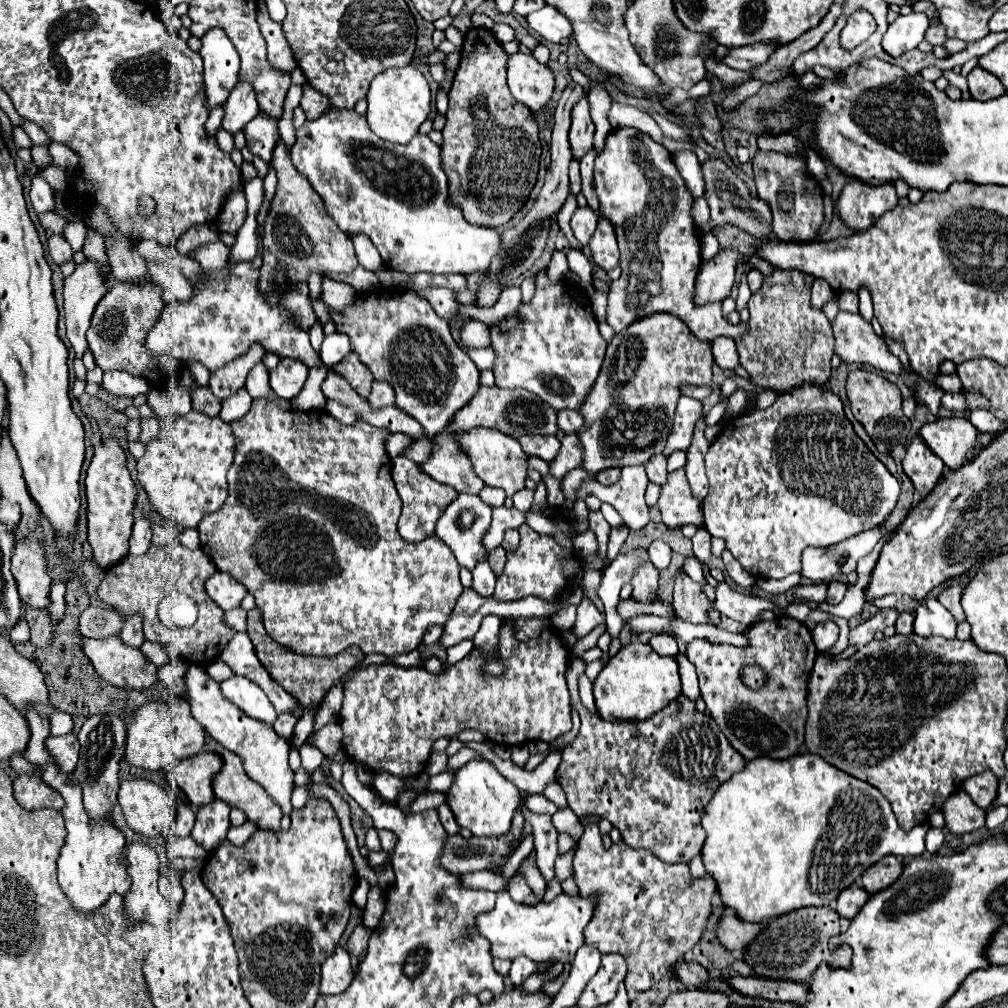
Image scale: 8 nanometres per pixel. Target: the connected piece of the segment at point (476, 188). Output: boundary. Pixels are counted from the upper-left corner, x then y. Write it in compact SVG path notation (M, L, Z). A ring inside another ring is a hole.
M476 28L466 34L466 42L462 46L462 60L454 76L454 84L450 90L450 106L446 112L446 126L442 130L444 144L440 152L442 170L448 178L448 198L454 206L462 208L464 218L470 224L500 228L504 226L528 200L530 190L536 184L538 162L540 162L540 140L538 126L528 106L518 102L504 80L508 54L494 40L492 32Z

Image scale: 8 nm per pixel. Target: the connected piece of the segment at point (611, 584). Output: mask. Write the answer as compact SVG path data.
M634 550L626 556L618 556L602 572L602 580L600 580L600 586L598 586L598 598L602 600L602 604L606 608L606 626L608 626L608 632L612 634L612 638L620 636L620 628L624 624L624 620L616 612L616 606L620 602L620 588L622 588L624 582L630 582L632 572L644 560L648 560L646 550Z

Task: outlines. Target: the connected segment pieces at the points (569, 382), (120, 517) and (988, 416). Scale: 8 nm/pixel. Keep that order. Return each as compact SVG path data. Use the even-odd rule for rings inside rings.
M540 268L536 274L536 292L530 302L522 302L520 308L490 326L490 346L496 352L496 362L492 366L496 386L498 388L524 388L536 394L546 404L552 404L554 410L576 408L580 400L584 400L584 392L592 388L592 380L596 380L600 372L600 364L606 352L606 340L598 332L596 318L586 302L580 300L580 294L570 294L570 286L560 282L546 280L546 268Z
M106 440L94 448L94 458L86 470L86 514L88 514L88 544L100 568L120 562L128 554L128 538L132 532L132 510L136 502L136 486L126 470L126 454L116 440Z
M972 410L970 414L968 414L968 420L972 422L972 426L978 430L978 432L996 432L996 430L1000 430L1000 426L1002 426L1002 422L992 414L992 412L988 412L988 410Z

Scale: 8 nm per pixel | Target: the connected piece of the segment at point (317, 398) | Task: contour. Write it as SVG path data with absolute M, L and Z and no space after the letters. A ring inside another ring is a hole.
M318 368L318 372L308 372L308 380L304 384L304 388L300 390L300 394L290 402L290 408L292 410L300 410L300 412L306 412L306 410L318 410L318 408L324 408L326 406L326 398L324 394L320 392L320 384L326 376L326 368Z

